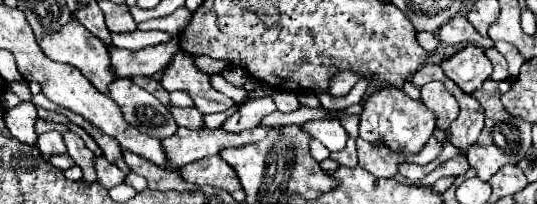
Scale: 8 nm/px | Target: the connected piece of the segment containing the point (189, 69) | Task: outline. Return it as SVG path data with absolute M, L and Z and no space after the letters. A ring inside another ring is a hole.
M181 50L175 54L175 60L163 70L161 84L169 92L173 92L173 90L185 90L191 96L191 100L195 102L195 108L201 114L223 112L223 110L227 110L227 108L231 108L235 104L225 94L217 92L211 86L209 76L203 74L201 70L197 70L195 64L193 64L193 60L189 58L189 54L185 54Z

